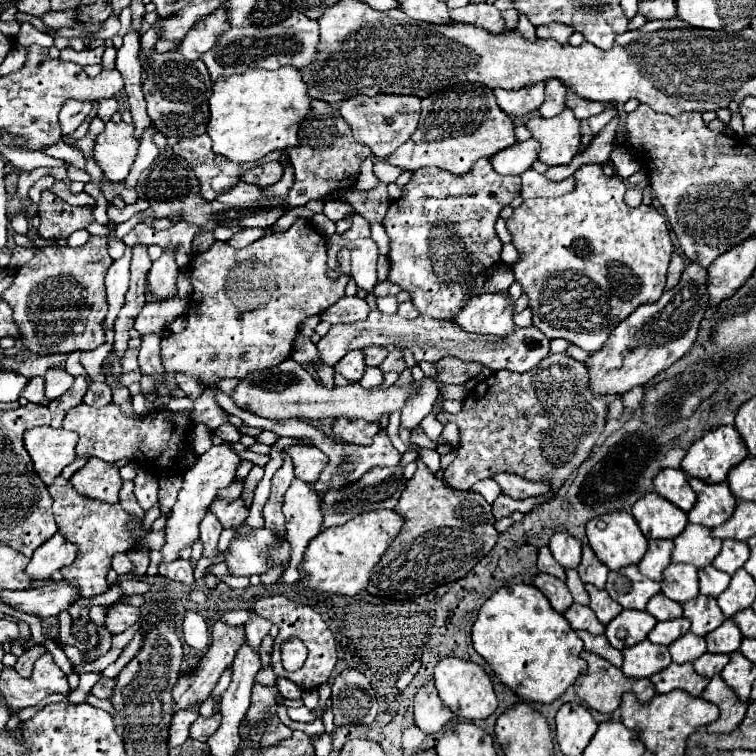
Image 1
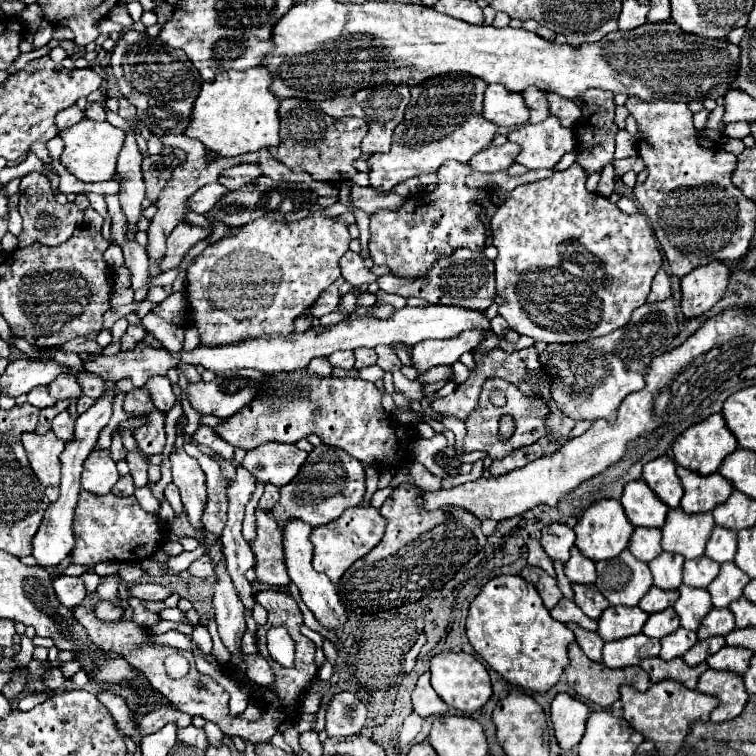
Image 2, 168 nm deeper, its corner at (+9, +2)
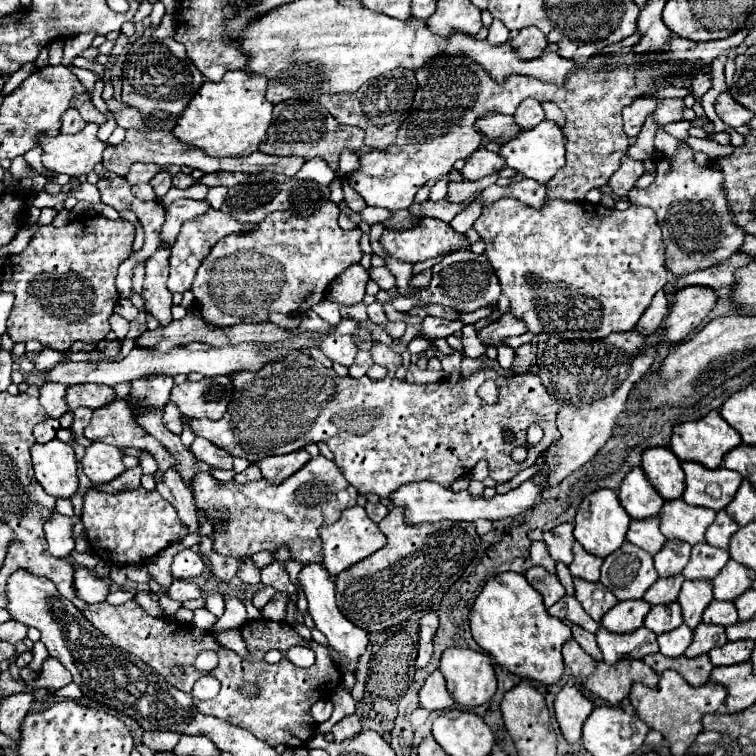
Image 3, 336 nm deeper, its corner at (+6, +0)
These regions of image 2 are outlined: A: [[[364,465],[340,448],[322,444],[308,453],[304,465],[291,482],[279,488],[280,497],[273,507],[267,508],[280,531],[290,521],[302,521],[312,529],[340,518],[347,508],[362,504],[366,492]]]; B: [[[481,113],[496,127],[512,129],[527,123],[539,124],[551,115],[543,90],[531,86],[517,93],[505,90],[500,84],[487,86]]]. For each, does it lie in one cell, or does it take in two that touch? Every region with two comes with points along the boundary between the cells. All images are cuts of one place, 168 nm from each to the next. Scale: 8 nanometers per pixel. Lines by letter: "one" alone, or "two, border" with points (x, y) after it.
A: one
B: two, border (521, 93), (523, 104), (528, 110), (529, 122)

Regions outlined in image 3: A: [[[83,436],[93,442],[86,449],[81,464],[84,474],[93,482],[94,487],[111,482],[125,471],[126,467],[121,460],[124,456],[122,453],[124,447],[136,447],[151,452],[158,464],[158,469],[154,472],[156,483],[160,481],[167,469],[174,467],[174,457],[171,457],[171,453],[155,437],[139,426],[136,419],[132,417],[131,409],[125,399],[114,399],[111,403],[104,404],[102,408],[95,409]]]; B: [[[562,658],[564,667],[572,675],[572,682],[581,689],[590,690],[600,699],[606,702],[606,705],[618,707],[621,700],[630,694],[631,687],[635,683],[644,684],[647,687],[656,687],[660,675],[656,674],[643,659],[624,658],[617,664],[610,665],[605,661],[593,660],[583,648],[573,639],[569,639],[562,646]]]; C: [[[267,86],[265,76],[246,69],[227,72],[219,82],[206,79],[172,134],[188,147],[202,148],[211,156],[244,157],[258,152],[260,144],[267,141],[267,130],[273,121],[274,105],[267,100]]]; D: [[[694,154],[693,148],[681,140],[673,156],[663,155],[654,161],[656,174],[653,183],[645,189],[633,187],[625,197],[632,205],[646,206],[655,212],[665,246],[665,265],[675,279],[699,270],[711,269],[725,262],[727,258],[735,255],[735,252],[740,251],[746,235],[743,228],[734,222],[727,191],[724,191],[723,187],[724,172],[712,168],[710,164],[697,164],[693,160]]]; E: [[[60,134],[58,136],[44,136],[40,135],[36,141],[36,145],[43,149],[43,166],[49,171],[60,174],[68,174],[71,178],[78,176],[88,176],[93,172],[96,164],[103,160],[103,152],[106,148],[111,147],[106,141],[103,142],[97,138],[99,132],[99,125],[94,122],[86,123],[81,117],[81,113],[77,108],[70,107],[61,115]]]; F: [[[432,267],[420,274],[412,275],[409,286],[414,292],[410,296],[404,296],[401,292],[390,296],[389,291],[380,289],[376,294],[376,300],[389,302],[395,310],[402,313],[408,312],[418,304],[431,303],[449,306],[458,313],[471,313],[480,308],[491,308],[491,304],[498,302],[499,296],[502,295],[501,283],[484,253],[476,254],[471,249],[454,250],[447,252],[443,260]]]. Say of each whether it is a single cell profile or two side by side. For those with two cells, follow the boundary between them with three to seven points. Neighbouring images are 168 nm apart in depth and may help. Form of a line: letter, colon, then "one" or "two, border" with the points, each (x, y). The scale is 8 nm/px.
A: two, border (93, 443), (95, 441), (102, 441), (121, 449)
B: one
C: one
D: one
E: two, border (86, 123), (75, 133), (60, 134)
F: two, border (431, 269), (429, 282), (425, 286), (413, 289)

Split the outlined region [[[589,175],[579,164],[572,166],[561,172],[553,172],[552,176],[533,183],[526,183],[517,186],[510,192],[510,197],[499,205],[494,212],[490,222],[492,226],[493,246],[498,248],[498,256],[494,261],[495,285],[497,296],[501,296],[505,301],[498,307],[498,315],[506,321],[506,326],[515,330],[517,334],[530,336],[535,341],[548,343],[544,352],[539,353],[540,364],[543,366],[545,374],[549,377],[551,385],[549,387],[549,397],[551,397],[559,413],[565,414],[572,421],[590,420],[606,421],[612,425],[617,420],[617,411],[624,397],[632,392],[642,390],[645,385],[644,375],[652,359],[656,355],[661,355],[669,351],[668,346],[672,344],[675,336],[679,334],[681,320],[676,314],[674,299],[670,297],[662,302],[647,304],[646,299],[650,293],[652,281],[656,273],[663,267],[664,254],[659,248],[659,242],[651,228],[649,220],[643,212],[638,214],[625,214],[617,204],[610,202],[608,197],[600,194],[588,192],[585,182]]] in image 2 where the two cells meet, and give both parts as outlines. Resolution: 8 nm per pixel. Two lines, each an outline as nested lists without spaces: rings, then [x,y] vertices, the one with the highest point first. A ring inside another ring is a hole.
[[[573,163],[566,170],[554,171],[552,176],[544,180],[517,186],[515,190],[510,192],[510,197],[496,208],[496,212],[490,220],[494,239],[492,244],[498,248],[498,256],[493,260],[497,296],[501,296],[505,301],[498,307],[498,315],[505,319],[508,328],[515,330],[517,334],[530,336],[535,341],[546,343],[583,342],[589,338],[597,338],[611,334],[614,330],[623,329],[624,325],[631,322],[632,314],[646,303],[656,273],[664,268],[662,265],[664,254],[659,248],[659,242],[656,241],[647,216],[643,212],[632,215],[625,214],[618,208],[617,204],[610,202],[608,197],[588,192],[585,185],[588,177],[589,175],[586,175],[585,170],[579,164]]]
[[[672,297],[662,302],[644,303],[623,329],[583,342],[548,343],[548,348],[539,353],[539,359],[551,381],[549,397],[559,413],[572,421],[606,421],[612,425],[624,397],[644,388],[645,371],[652,359],[669,351],[668,346],[679,334],[681,320],[676,312]]]

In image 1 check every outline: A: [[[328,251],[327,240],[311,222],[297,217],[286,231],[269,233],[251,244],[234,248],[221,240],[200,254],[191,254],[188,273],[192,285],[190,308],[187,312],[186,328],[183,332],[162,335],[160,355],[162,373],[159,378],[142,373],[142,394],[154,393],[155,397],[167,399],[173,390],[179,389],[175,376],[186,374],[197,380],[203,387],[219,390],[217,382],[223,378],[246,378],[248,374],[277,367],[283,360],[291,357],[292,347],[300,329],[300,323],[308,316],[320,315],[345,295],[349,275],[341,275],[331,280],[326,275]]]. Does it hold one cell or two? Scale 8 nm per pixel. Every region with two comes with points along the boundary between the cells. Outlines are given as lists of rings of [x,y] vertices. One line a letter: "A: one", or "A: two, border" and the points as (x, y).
A: one

